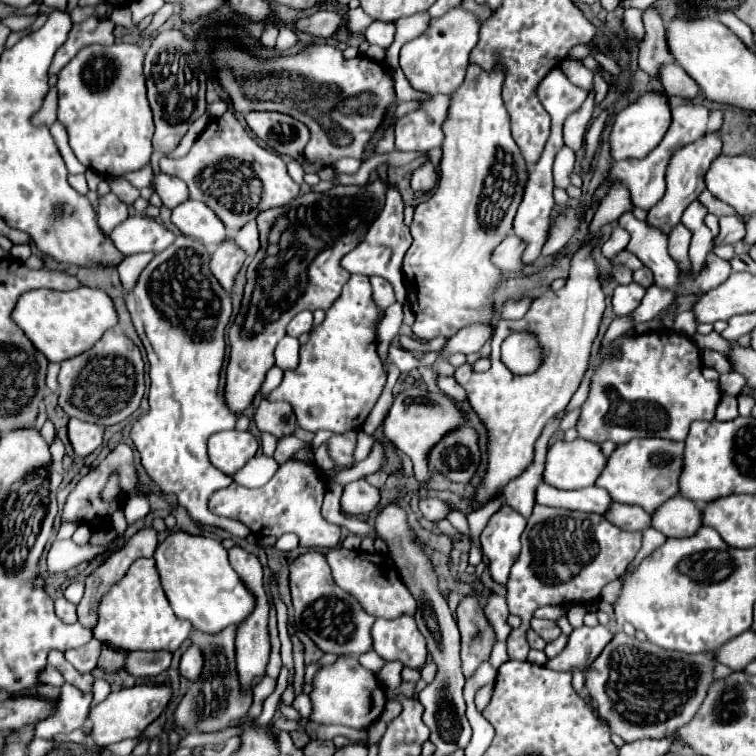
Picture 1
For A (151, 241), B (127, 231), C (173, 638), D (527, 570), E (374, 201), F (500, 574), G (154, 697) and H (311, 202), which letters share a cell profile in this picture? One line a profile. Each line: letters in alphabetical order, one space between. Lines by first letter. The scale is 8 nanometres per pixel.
A B
C
D
E H
F
G

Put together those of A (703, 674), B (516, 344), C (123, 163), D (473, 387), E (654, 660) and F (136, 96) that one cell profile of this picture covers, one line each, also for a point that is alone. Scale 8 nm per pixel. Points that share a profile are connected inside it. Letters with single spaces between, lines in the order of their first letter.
A E
B
C F
D

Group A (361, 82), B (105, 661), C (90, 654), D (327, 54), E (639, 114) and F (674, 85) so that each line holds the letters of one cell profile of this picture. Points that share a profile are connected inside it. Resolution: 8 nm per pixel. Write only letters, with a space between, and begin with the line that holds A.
A D
B
C
E
F

